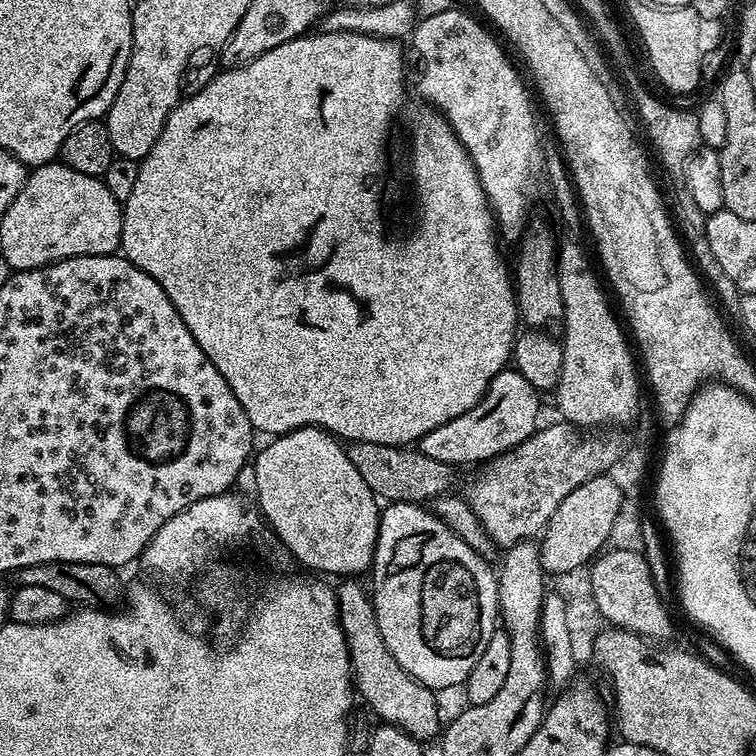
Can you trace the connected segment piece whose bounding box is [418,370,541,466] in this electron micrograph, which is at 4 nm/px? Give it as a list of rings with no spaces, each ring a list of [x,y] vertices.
[[[515,370],[498,373],[490,382],[486,394],[466,414],[450,418],[446,426],[430,430],[418,441],[418,449],[429,458],[437,459],[451,466],[458,464],[483,465],[497,456],[503,456],[530,438],[538,427],[541,393],[522,374]]]

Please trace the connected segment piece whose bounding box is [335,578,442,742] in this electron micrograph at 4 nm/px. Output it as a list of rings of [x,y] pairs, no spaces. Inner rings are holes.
[[[348,578],[343,581],[341,588],[335,589],[336,605],[340,608],[340,625],[344,636],[348,639],[348,657],[352,663],[352,678],[355,691],[368,703],[368,708],[377,716],[377,721],[385,724],[393,724],[395,728],[401,728],[406,734],[413,736],[415,740],[427,742],[431,736],[439,737],[442,732],[442,721],[438,714],[438,702],[436,692],[424,684],[420,684],[414,676],[406,674],[398,662],[394,662],[394,654],[386,650],[386,642],[382,642],[382,630],[378,630],[376,611],[372,605],[372,598],[367,587],[364,588],[355,579]]]

